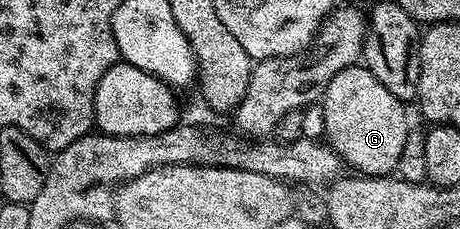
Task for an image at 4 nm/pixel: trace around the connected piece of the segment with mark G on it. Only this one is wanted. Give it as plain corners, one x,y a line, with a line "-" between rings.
353,65
334,73
330,85
326,85
322,100
324,116
326,117
326,129
324,139
332,150
339,153
353,172
359,173
364,177
388,177
393,174
400,166
402,149
406,145
406,137
410,130
408,124
408,111
405,100
394,97
374,73
370,73
368,68
363,65

